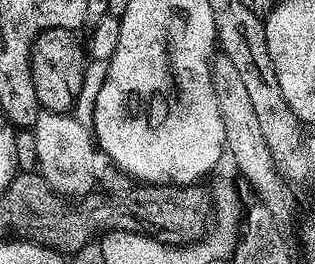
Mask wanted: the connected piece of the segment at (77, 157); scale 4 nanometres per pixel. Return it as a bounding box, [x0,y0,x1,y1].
[34,110,98,197]

